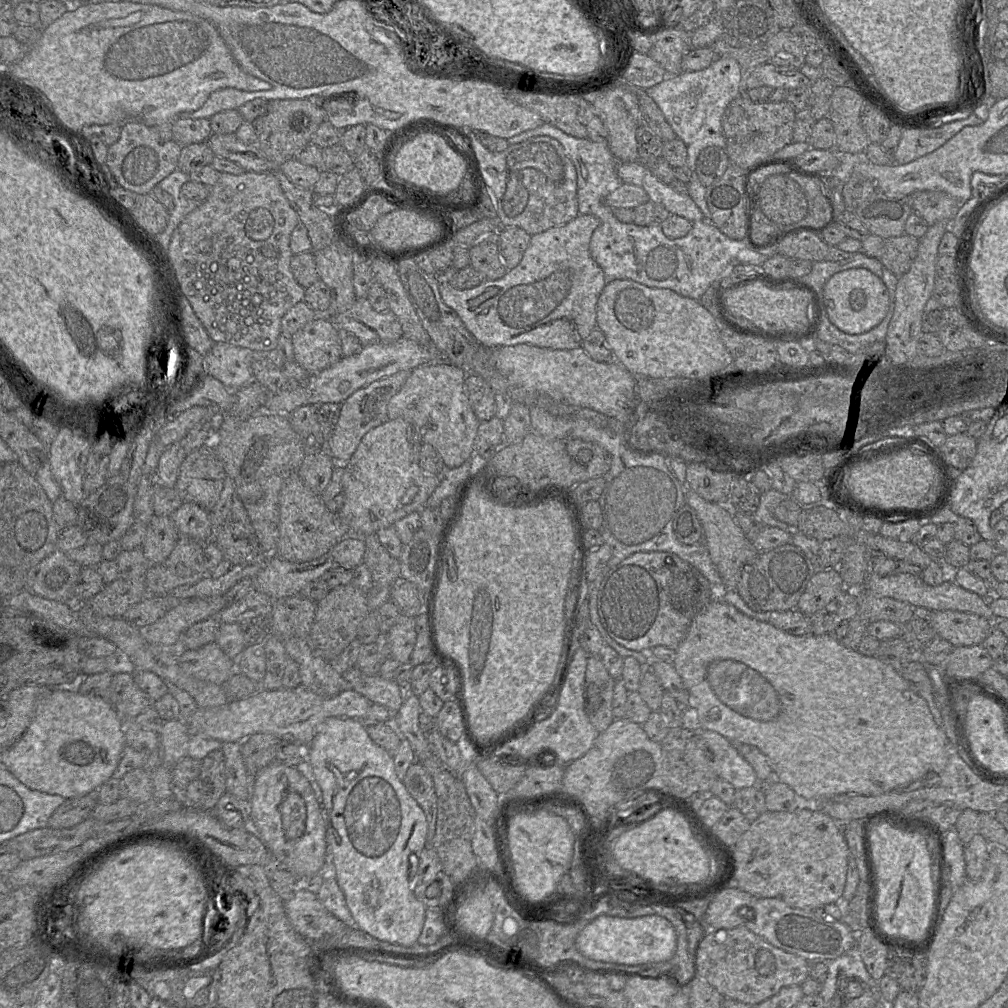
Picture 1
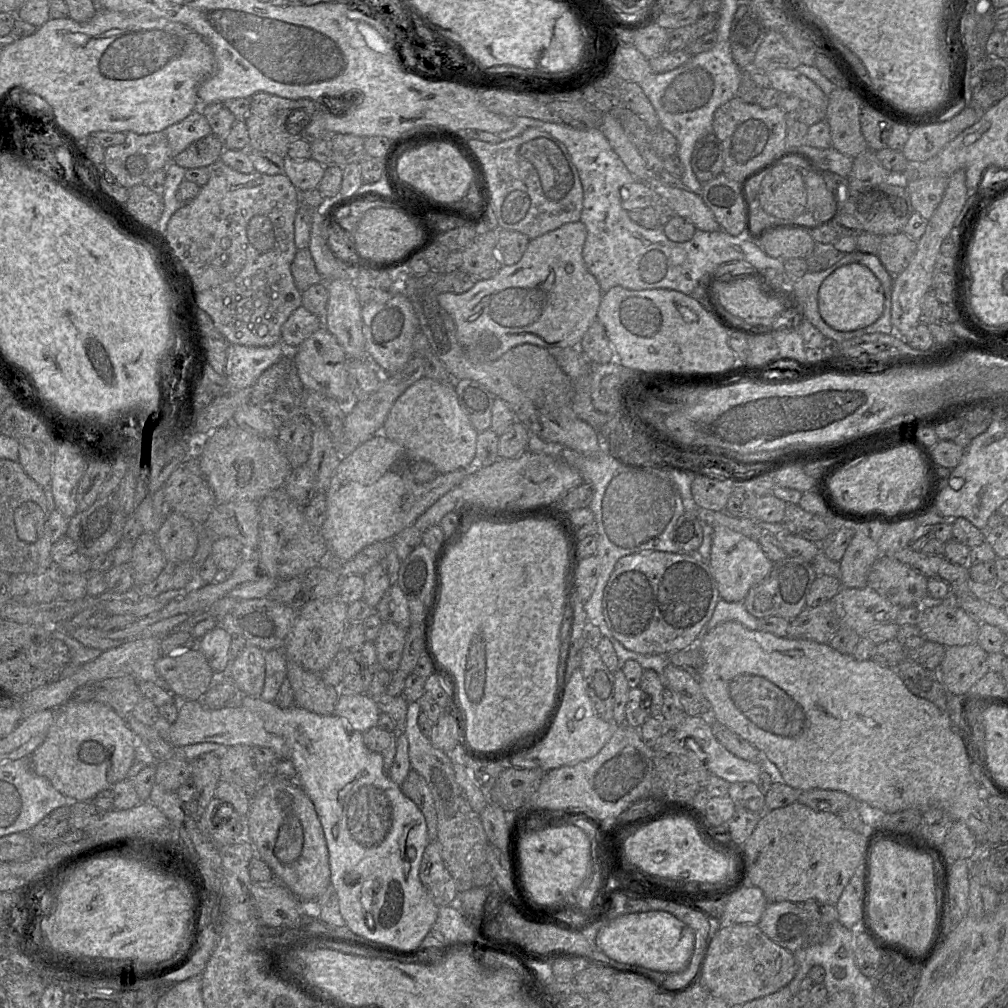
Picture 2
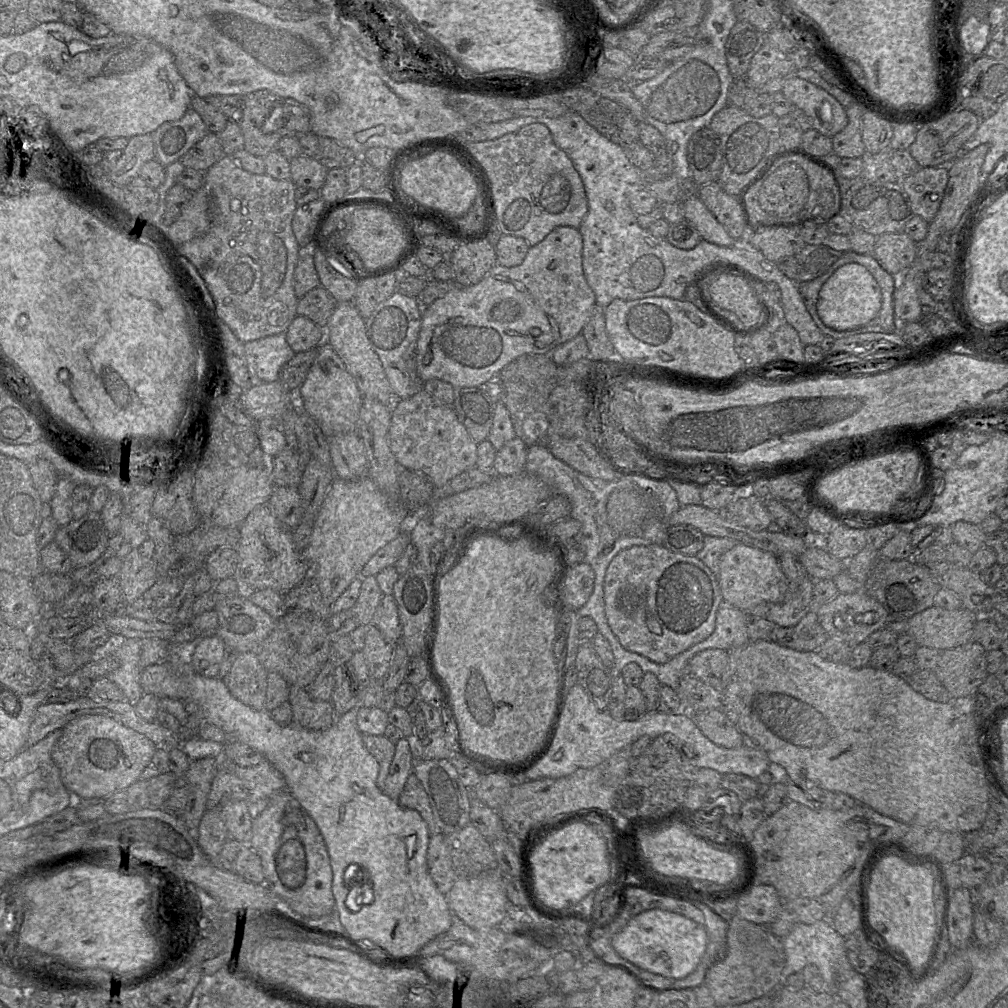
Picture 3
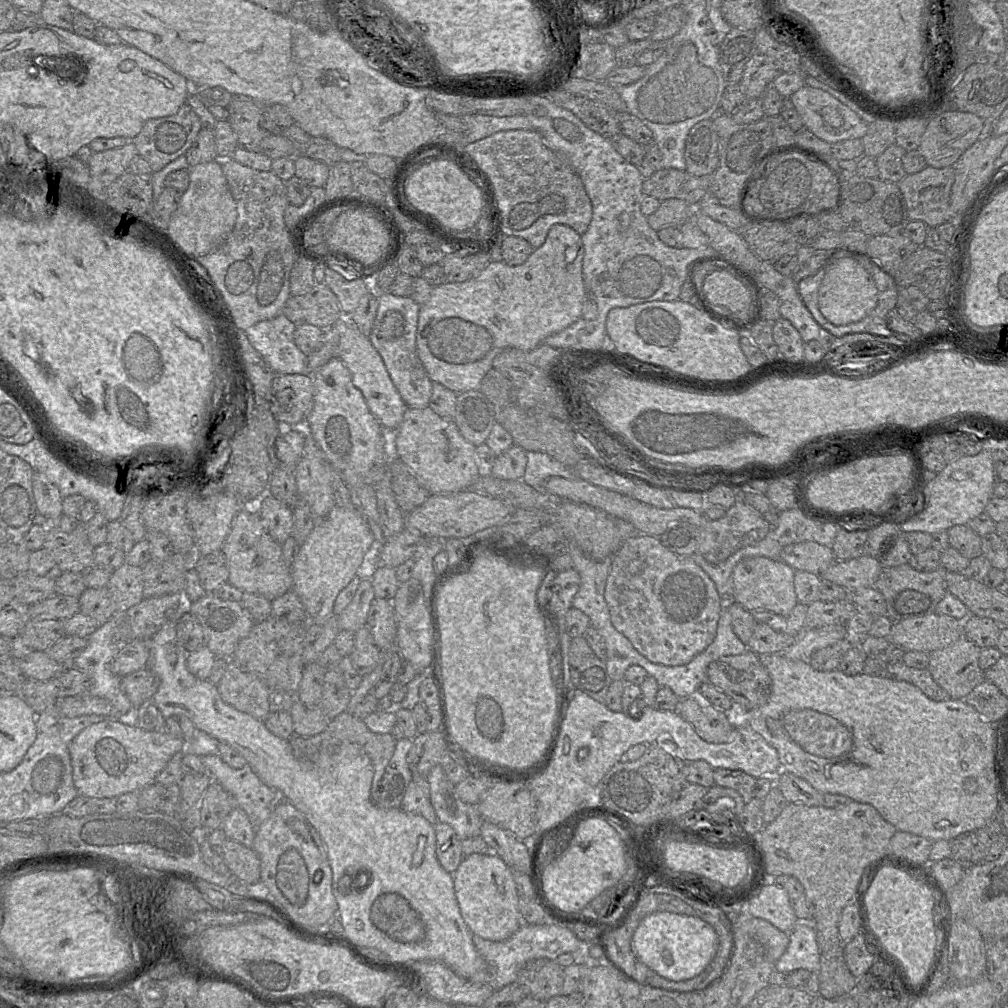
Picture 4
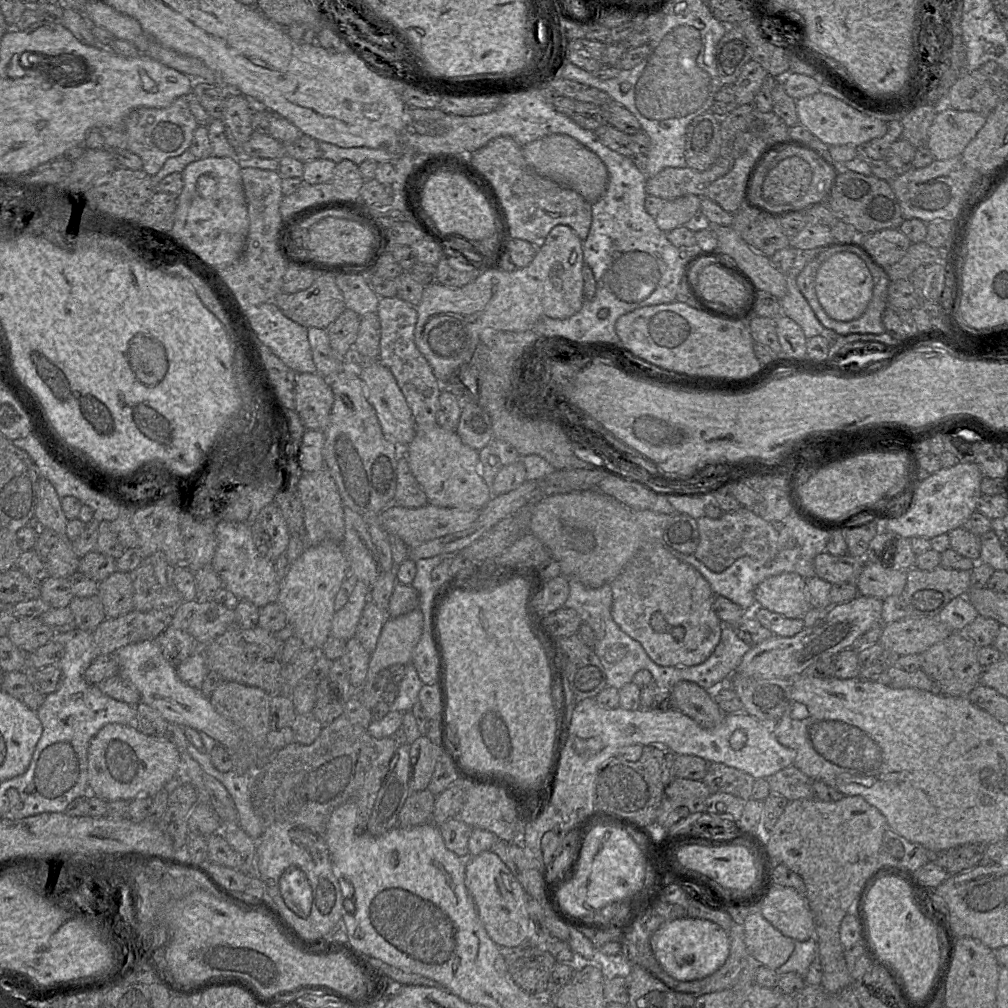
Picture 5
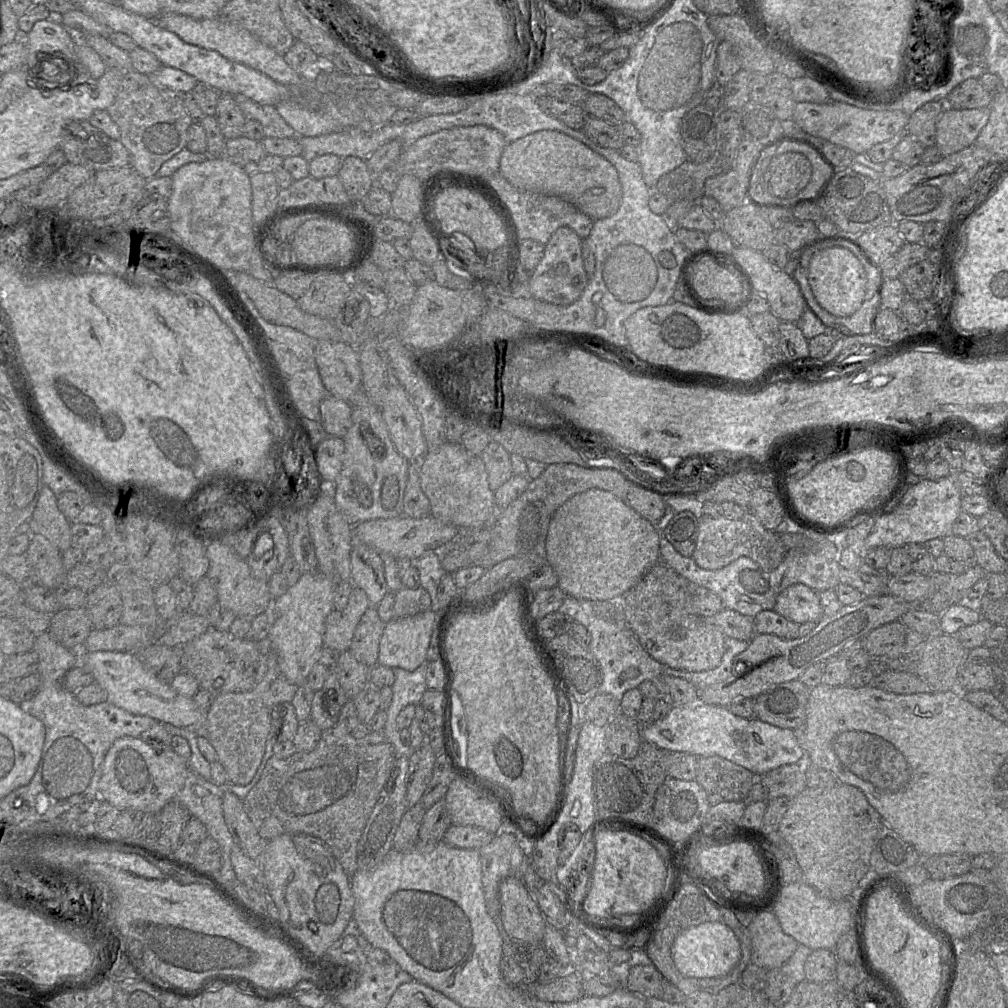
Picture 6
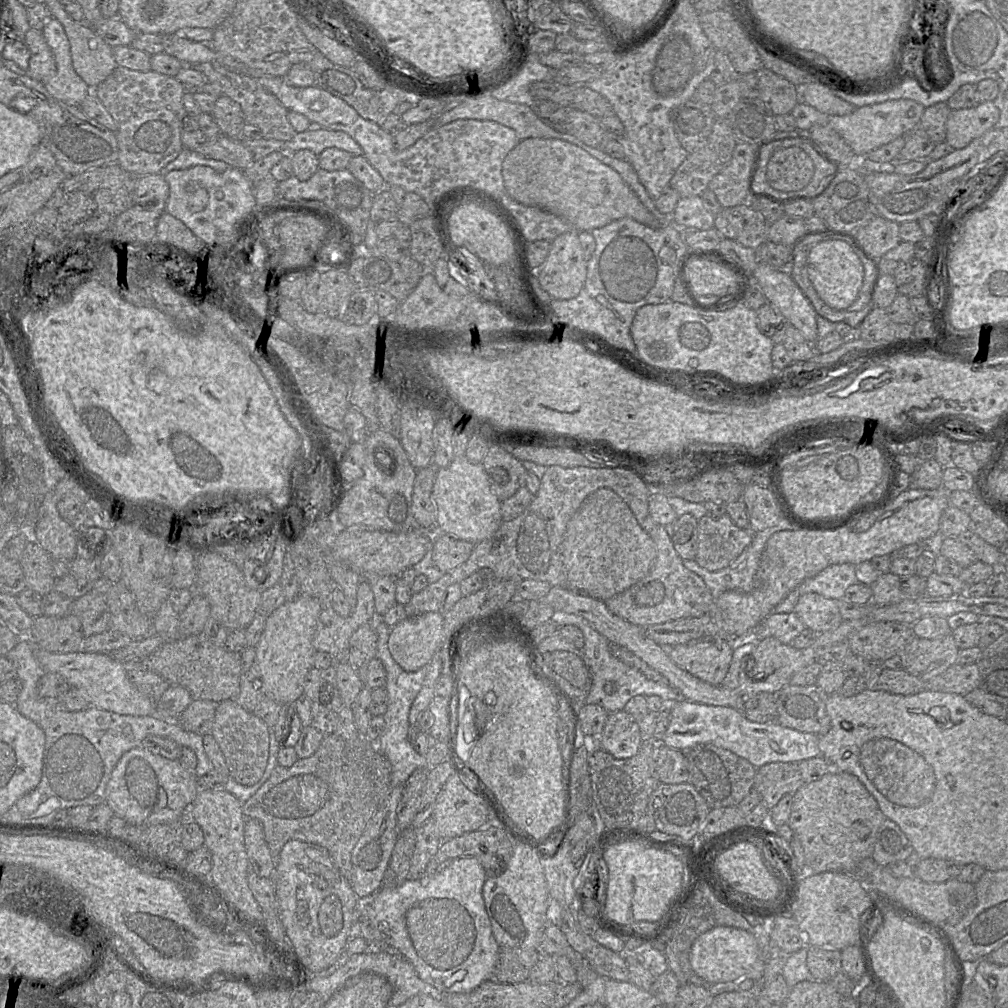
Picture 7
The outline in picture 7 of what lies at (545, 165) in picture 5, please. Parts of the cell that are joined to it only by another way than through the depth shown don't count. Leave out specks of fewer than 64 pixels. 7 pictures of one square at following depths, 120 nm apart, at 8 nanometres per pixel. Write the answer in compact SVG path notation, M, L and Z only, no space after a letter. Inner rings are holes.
M520 140L505 157L502 175L506 193L511 198L566 220L576 231L591 231L620 218L632 218L651 228L662 226L618 172L565 140Z

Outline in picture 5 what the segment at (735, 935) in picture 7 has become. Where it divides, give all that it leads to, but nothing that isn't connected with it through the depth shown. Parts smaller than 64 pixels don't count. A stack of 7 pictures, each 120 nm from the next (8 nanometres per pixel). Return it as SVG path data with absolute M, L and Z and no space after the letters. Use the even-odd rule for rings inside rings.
M681 918L662 924L651 936L653 954L661 968L672 978L689 982L715 973L730 952L728 933L718 924L697 918Z

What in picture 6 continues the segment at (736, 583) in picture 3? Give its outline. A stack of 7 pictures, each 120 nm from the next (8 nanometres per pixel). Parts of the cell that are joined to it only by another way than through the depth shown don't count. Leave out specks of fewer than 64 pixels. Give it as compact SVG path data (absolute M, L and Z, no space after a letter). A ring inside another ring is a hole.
M803 583L785 588L777 596L773 610L798 624L819 621L823 616L819 592Z

